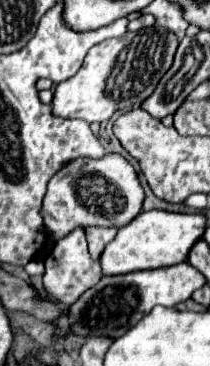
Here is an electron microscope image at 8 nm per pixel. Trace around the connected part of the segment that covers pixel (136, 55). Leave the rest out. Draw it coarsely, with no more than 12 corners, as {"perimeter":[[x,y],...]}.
{"perimeter":[[158,24],[92,46],[56,86],[54,116],[140,108],[176,36]]}

